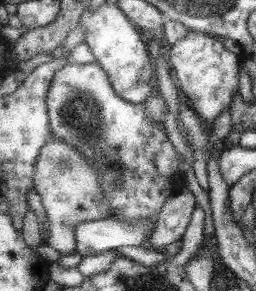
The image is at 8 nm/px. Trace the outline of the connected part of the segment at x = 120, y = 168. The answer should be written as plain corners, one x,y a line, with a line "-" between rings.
68,63
52,79
47,96
47,113
51,136
76,148
85,156
89,166
97,172
98,184
107,196
109,216
116,220
151,220
155,222
169,196
174,194
178,176
178,156
170,144
169,136
162,124
152,122
146,114
145,103
134,104
123,99
115,91
109,73
98,63

